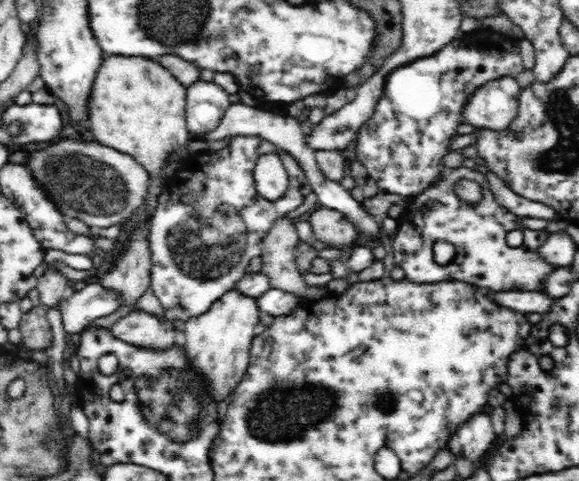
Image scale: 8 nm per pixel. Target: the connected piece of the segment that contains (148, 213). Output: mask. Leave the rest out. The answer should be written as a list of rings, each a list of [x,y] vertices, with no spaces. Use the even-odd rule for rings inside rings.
[[[105,55],[102,61],[103,67],[99,67],[99,73],[91,85],[91,133],[93,139],[101,145],[113,147],[121,153],[127,153],[135,157],[143,168],[151,176],[151,185],[145,202],[143,213],[148,220],[155,215],[156,206],[159,205],[158,197],[167,189],[169,182],[163,173],[165,161],[172,152],[177,155],[186,153],[186,146],[193,138],[186,122],[186,87],[183,87],[165,67],[159,63],[145,59],[145,57],[115,57]]]

